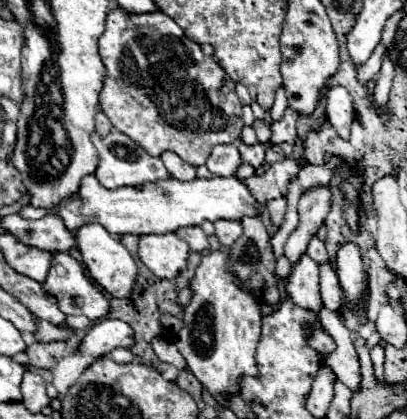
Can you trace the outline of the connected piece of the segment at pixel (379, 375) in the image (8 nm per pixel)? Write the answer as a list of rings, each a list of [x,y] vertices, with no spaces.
[[[375,345],[375,347],[371,349],[371,361],[373,361],[375,379],[377,379],[379,383],[385,384],[383,377],[383,359],[385,359],[385,355],[383,355],[383,347]]]

